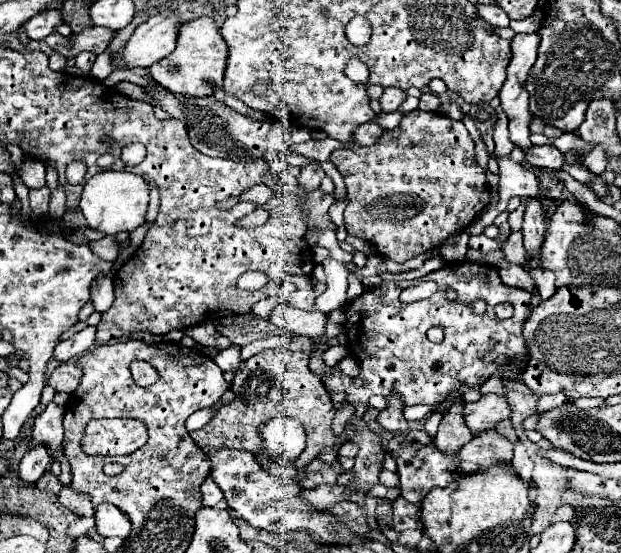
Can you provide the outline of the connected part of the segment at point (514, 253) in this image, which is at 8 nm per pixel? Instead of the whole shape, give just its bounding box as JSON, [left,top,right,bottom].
[503,232,525,264]

